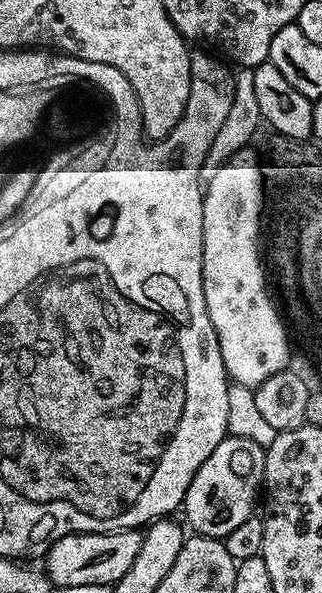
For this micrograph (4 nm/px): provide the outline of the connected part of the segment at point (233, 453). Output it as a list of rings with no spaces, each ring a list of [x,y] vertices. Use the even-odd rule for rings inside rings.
[[[225,435],[194,474],[182,501],[182,512],[188,515],[201,536],[223,538],[257,511],[258,497],[264,483],[265,445],[245,436]]]

